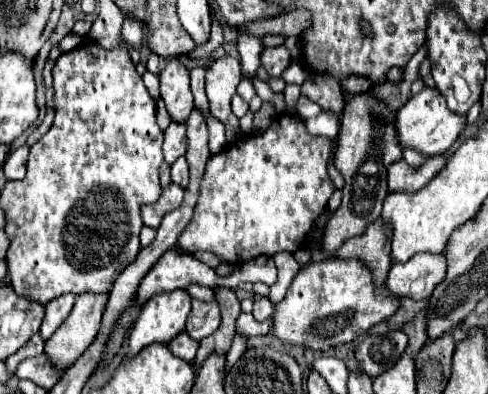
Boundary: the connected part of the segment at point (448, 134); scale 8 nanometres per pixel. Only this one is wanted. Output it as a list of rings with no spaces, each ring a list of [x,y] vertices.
[[[425,87],[421,93],[413,95],[397,113],[397,135],[401,145],[417,149],[419,153],[423,153],[423,157],[445,153],[463,133],[465,125],[467,125],[467,115],[453,113],[447,107],[445,97],[441,97],[441,93],[437,93],[437,89],[431,87]]]

